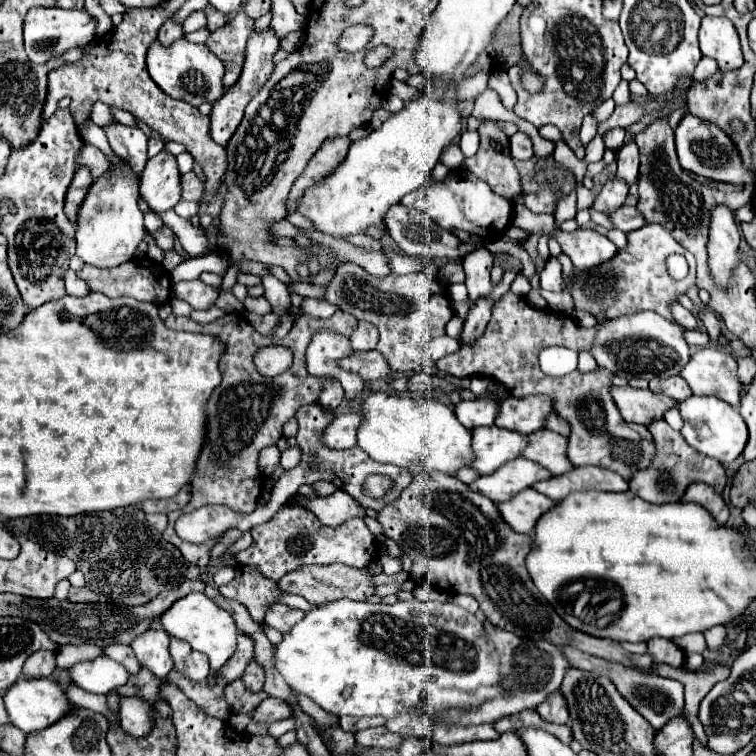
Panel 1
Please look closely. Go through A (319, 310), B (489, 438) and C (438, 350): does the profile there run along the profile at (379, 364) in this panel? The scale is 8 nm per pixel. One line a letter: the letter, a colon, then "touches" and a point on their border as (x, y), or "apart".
A: apart
B: apart
C: apart

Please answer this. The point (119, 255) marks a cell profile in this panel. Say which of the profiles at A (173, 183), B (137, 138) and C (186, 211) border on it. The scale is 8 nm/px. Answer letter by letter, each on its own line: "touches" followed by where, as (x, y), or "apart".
A: touches (138, 187)
B: touches (131, 167)
C: apart

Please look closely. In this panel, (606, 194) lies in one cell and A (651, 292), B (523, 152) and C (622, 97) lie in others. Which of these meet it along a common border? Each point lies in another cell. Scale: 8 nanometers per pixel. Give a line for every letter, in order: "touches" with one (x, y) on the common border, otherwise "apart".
A: apart
B: apart
C: apart

